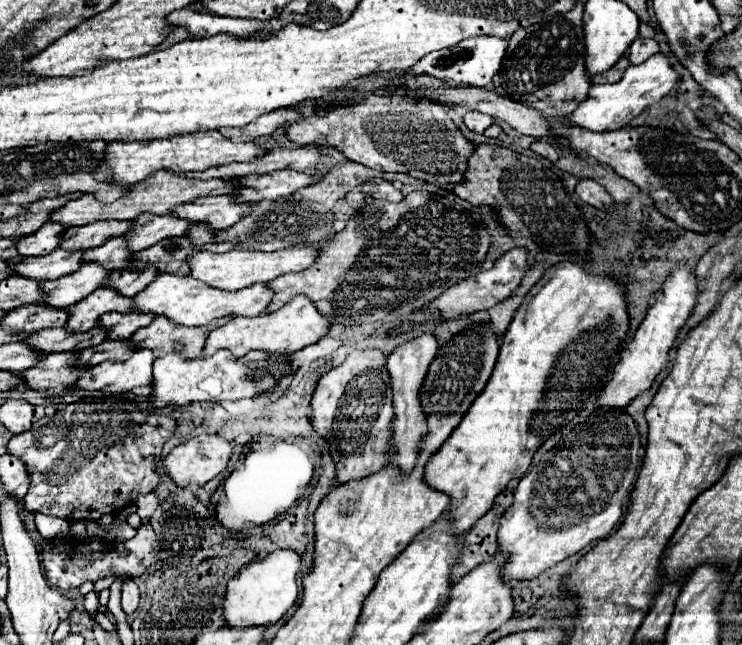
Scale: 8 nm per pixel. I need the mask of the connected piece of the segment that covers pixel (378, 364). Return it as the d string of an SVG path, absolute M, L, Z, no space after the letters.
M378 348L350 352L340 366L320 378L312 396L312 410L312 426L330 442L330 452L338 468L338 476L332 482L334 486L378 472L380 464L384 464L384 450L388 450L392 442L394 422L386 356Z

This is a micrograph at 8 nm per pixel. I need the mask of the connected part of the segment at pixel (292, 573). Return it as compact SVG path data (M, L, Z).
M294 548L274 550L262 560L254 560L244 566L240 574L236 574L228 582L226 598L224 598L224 618L230 626L252 626L252 624L274 624L278 622L298 598L298 574L302 572L302 554Z

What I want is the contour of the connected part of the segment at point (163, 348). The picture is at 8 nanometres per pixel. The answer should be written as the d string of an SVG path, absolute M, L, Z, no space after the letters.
M158 316L150 326L140 328L130 340L136 340L140 348L152 348L158 358L174 350L182 350L188 358L196 358L202 356L208 334L214 328L226 324L230 318L232 316L218 318L208 326L182 326L168 320L166 316Z

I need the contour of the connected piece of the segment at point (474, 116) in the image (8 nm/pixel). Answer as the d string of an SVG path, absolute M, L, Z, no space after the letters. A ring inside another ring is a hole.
M468 112L464 116L464 124L466 124L466 128L482 134L490 124L494 124L494 118L488 114L480 114L480 112Z

